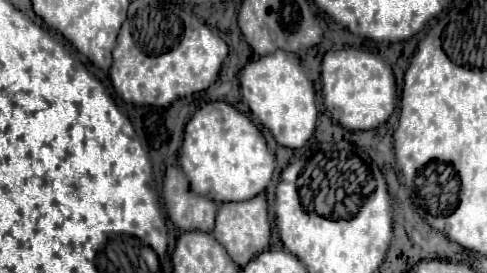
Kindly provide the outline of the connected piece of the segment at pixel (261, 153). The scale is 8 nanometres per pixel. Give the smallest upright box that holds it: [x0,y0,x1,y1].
[178,101,276,205]

